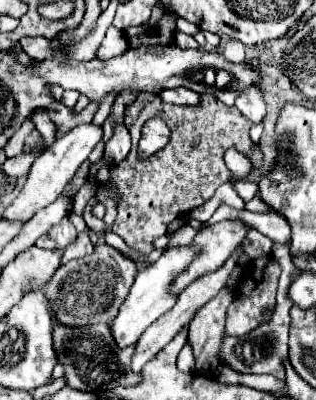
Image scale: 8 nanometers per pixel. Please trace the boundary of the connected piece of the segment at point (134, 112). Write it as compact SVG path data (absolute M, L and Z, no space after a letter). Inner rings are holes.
M140 93L128 107L124 125L132 135L132 151L126 161L114 165L110 171L110 183L120 191L120 207L112 231L140 253L152 251L152 239L164 235L172 219L204 205L222 183L230 181L232 173L224 163L226 149L234 147L244 153L256 169L262 169L264 165L258 143L250 139L252 123L240 115L236 107L226 107L214 95L202 95L200 105L184 107L162 103L162 99L152 93ZM150 117L160 117L166 121L170 127L170 143L148 159L140 159L140 131Z

